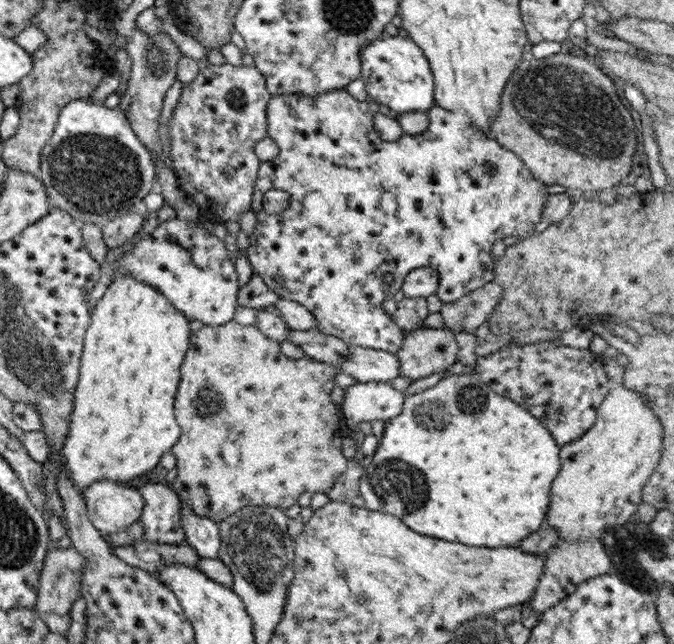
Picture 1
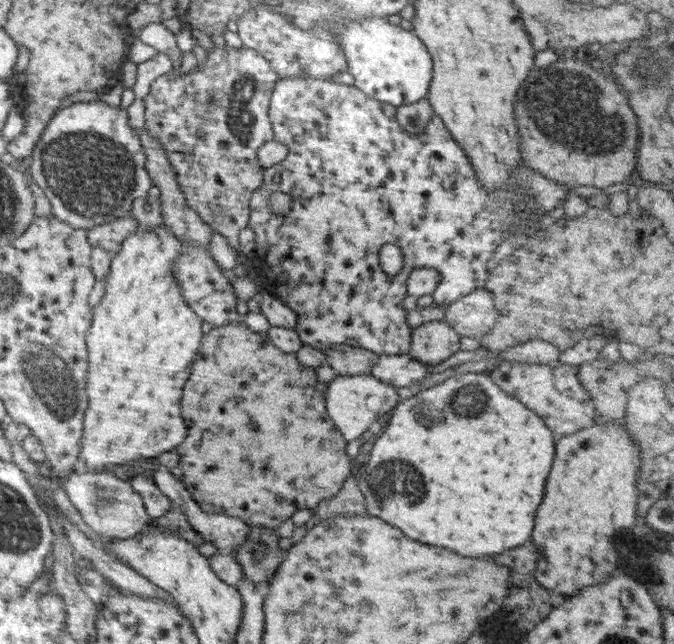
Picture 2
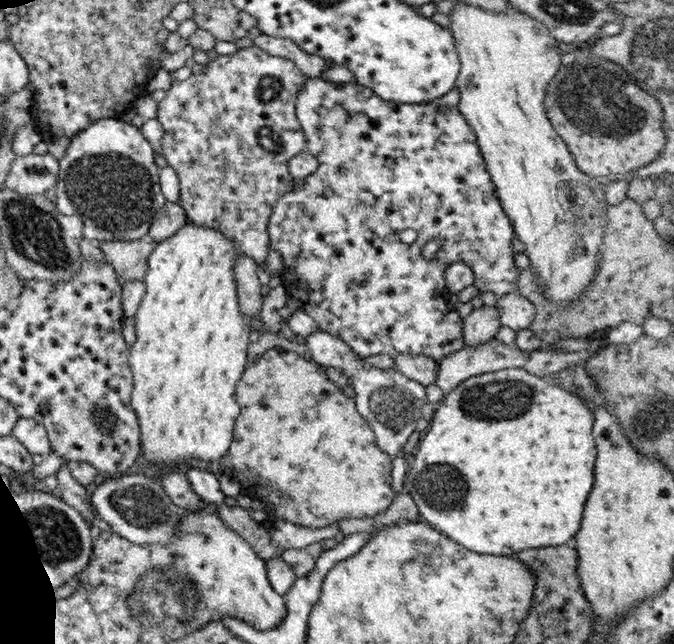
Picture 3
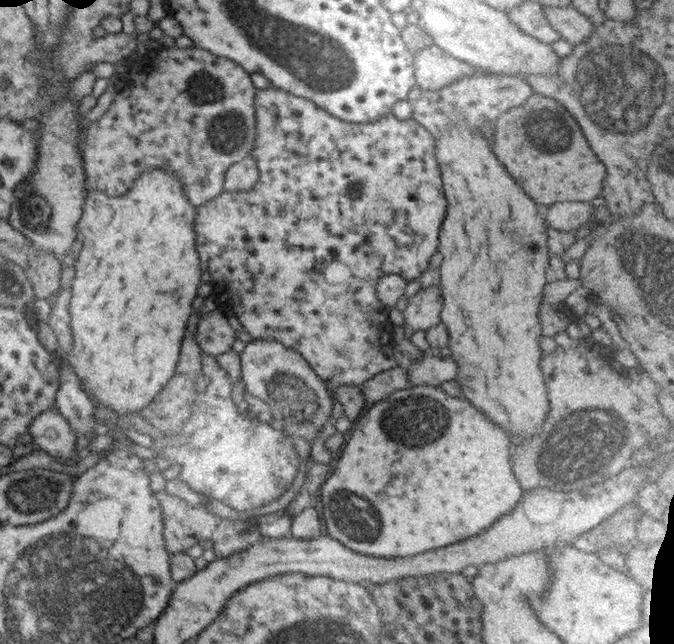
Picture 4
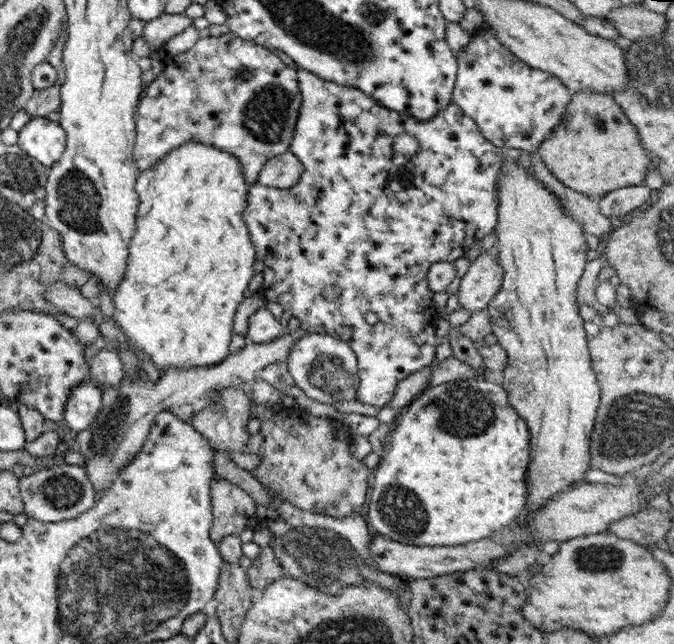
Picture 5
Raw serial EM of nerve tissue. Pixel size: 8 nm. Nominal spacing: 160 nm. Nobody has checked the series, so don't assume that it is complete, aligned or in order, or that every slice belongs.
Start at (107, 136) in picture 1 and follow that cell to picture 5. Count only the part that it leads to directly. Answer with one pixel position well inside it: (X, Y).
(43, 139)

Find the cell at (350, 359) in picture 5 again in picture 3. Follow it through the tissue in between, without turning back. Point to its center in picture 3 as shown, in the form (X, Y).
(391, 403)

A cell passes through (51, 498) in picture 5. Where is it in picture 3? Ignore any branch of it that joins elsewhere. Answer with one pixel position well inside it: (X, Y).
(136, 507)

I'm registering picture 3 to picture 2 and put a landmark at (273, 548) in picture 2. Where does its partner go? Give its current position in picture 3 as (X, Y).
(323, 554)

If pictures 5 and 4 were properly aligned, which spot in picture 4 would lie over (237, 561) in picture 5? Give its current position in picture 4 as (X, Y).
(192, 571)

